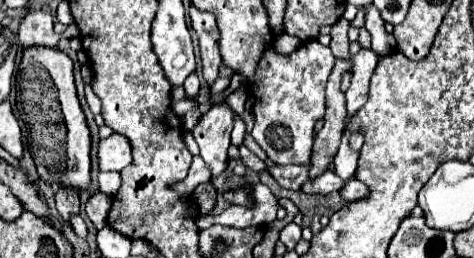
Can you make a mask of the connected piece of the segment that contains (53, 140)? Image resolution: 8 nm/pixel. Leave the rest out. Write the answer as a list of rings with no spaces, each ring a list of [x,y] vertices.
[[[29,47],[17,71],[17,93],[21,99],[21,121],[27,129],[29,151],[39,177],[53,185],[89,189],[91,185],[91,131],[77,99],[73,61],[59,49]]]

